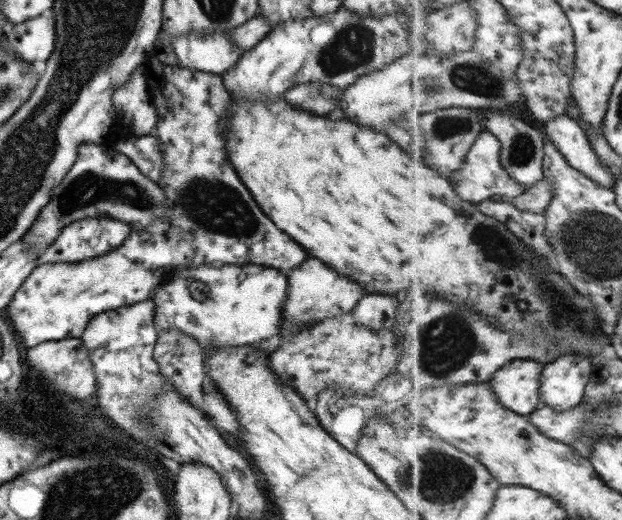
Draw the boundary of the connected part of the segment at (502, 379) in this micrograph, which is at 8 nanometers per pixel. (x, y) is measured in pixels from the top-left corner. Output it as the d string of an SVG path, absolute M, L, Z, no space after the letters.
M515 359L489 382L505 407L529 416L541 406L543 370L544 365L533 359Z

